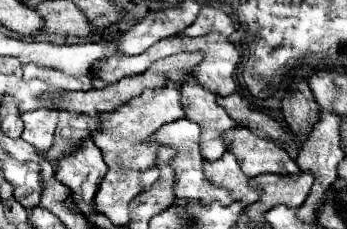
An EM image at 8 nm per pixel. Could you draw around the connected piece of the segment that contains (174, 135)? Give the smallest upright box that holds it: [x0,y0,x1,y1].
[152,118,234,206]

